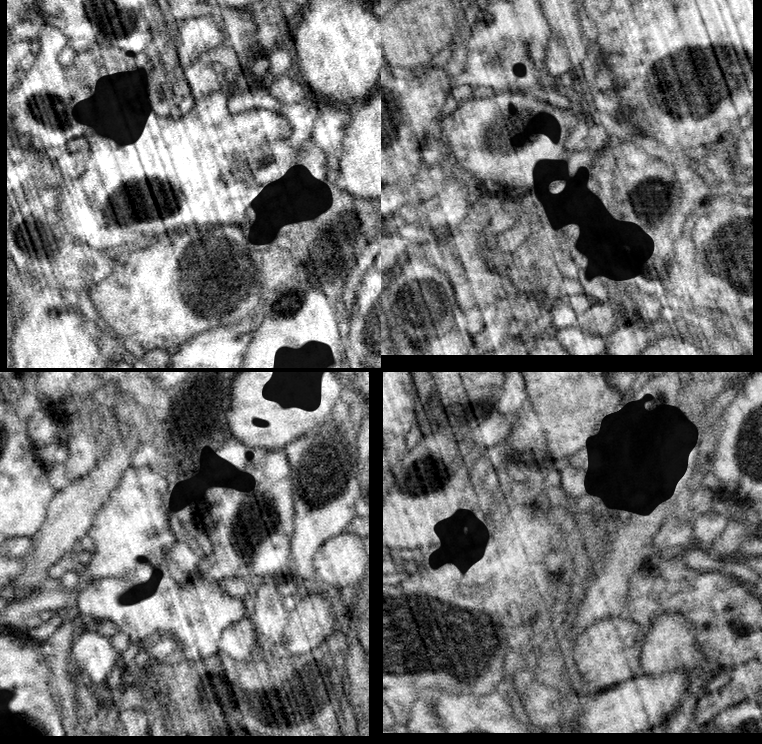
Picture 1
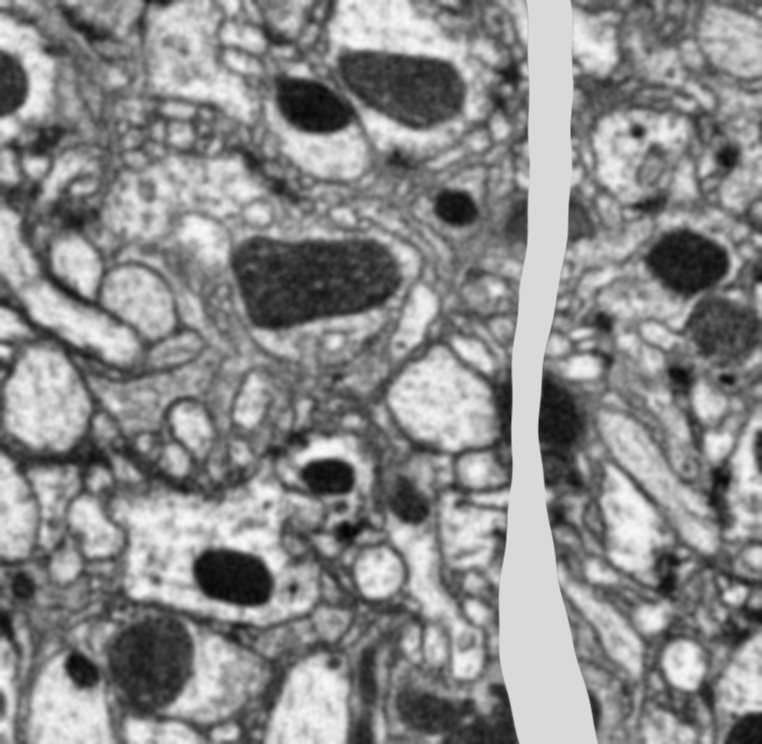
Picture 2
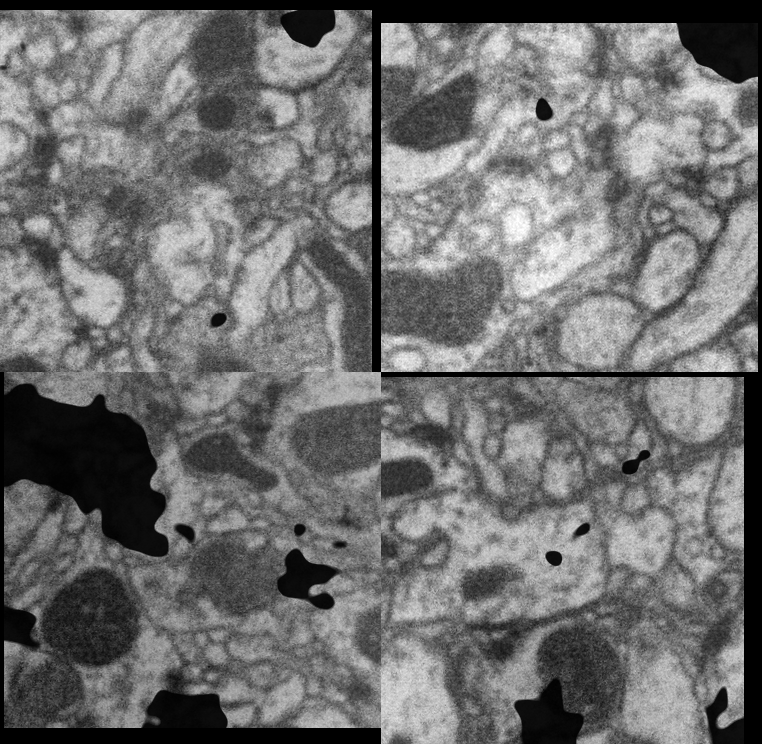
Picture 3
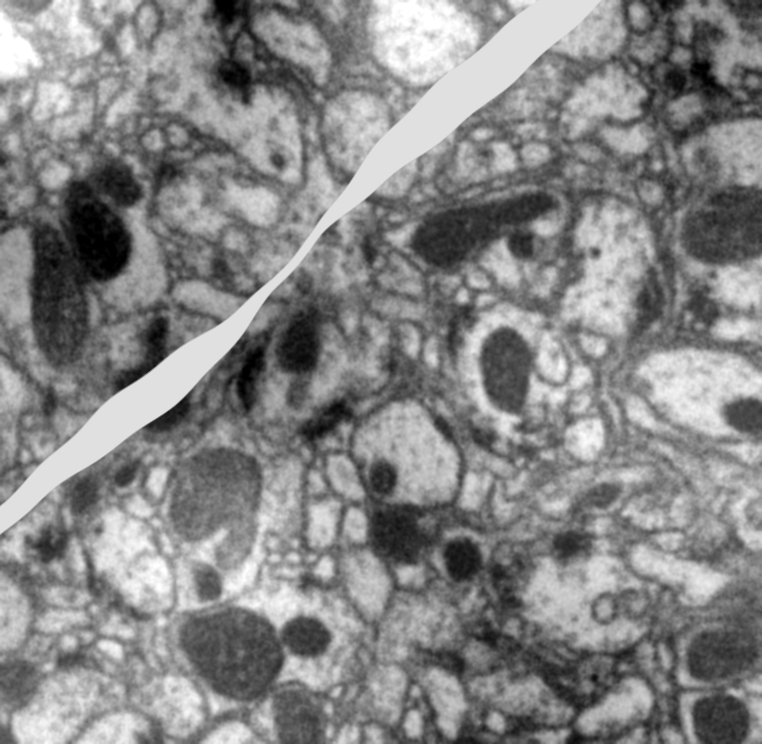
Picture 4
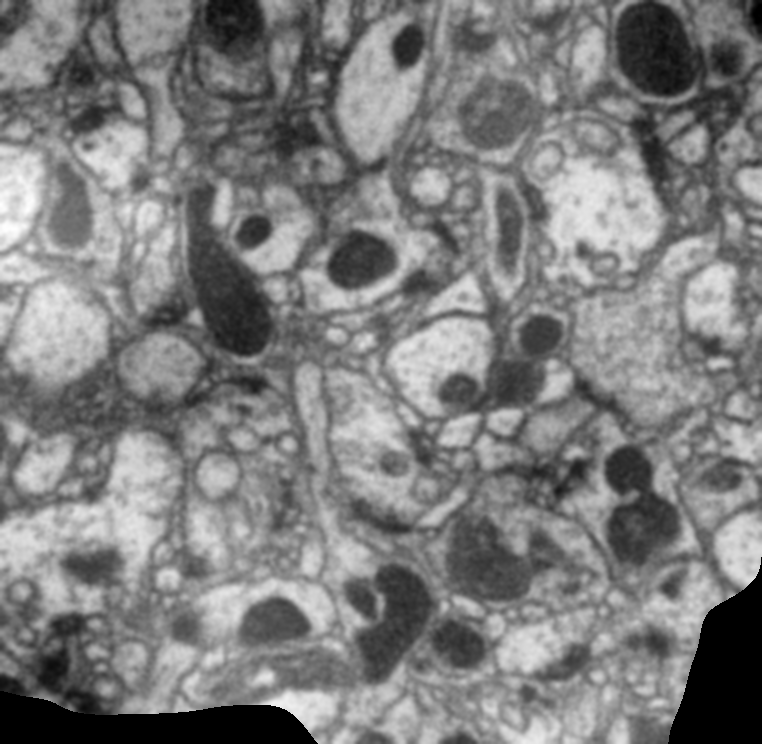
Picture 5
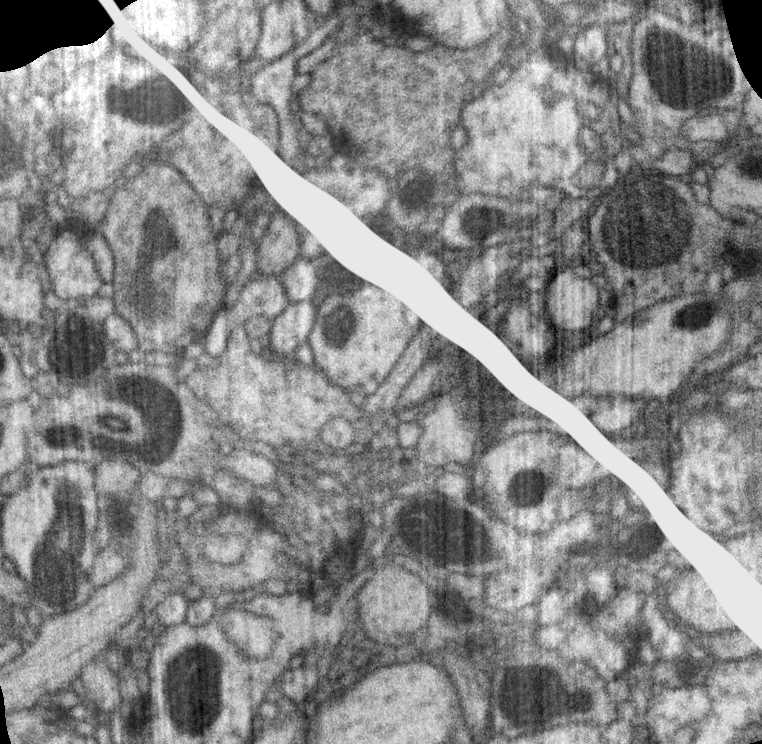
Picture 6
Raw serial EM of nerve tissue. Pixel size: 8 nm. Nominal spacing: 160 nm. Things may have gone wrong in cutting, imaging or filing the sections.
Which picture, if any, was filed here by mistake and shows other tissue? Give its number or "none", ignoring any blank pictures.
none

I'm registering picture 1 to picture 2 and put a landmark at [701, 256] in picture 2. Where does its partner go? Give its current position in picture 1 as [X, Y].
[442, 239]

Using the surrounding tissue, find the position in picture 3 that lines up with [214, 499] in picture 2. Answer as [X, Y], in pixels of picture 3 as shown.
[517, 504]

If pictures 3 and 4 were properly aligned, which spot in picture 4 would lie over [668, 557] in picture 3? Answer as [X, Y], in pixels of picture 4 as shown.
[630, 122]

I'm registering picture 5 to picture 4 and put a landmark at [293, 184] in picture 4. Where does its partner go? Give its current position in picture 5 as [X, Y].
[197, 450]

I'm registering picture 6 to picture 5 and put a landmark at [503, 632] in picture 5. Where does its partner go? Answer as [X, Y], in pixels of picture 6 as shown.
[89, 294]

